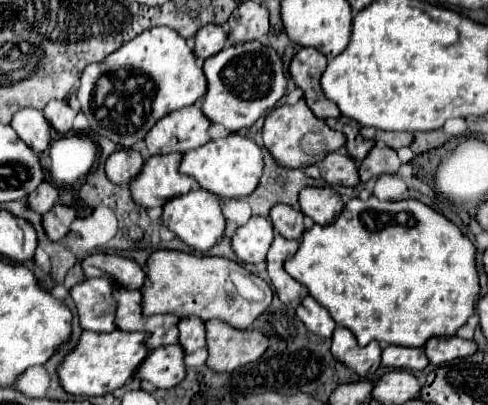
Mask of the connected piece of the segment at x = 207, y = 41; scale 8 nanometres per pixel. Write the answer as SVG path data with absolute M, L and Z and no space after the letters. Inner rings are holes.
M208 23L196 33L194 53L198 59L208 59L208 57L216 55L218 51L222 51L226 45L228 45L226 29L218 23Z

